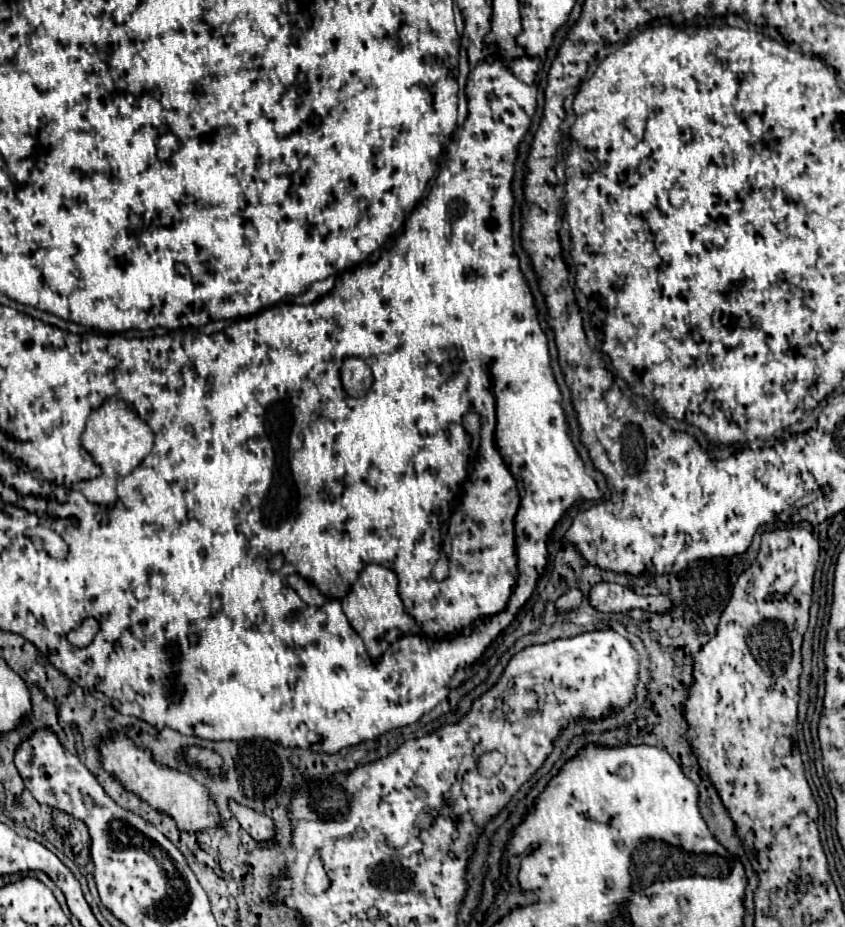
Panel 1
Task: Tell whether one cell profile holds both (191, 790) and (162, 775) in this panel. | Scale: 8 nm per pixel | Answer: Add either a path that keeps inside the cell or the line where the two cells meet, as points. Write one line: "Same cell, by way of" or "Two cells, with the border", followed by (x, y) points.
Same cell, by way of (176, 784)

